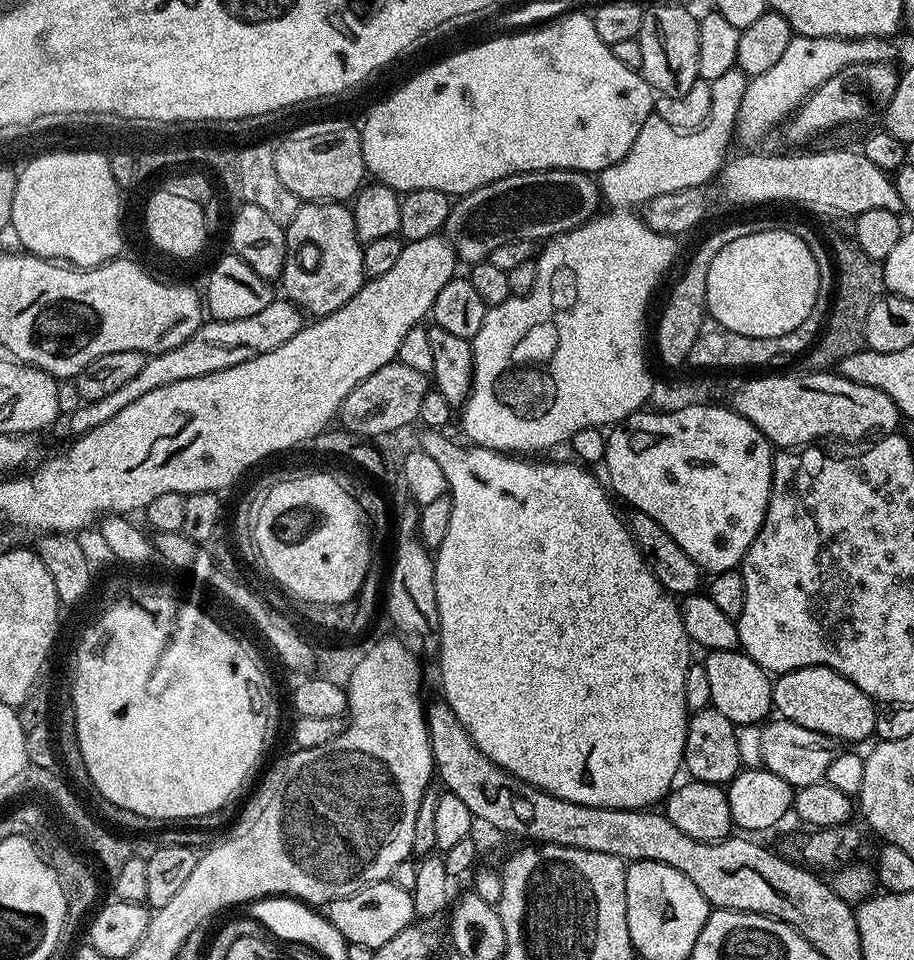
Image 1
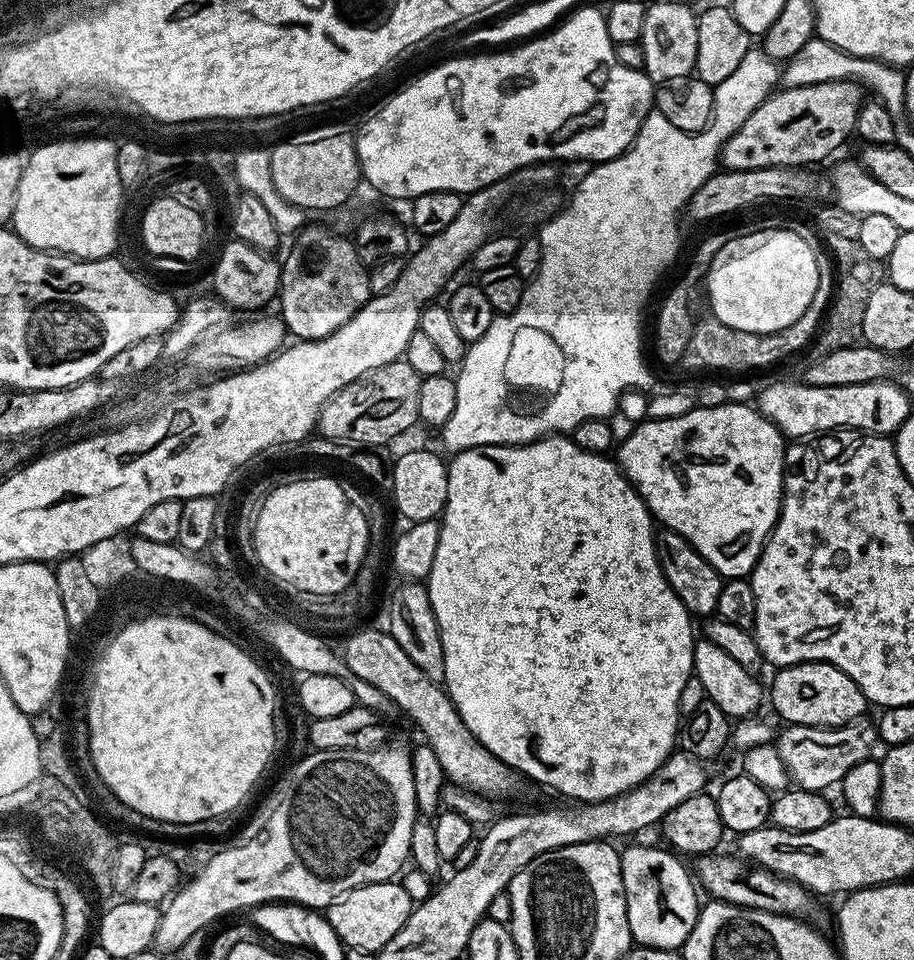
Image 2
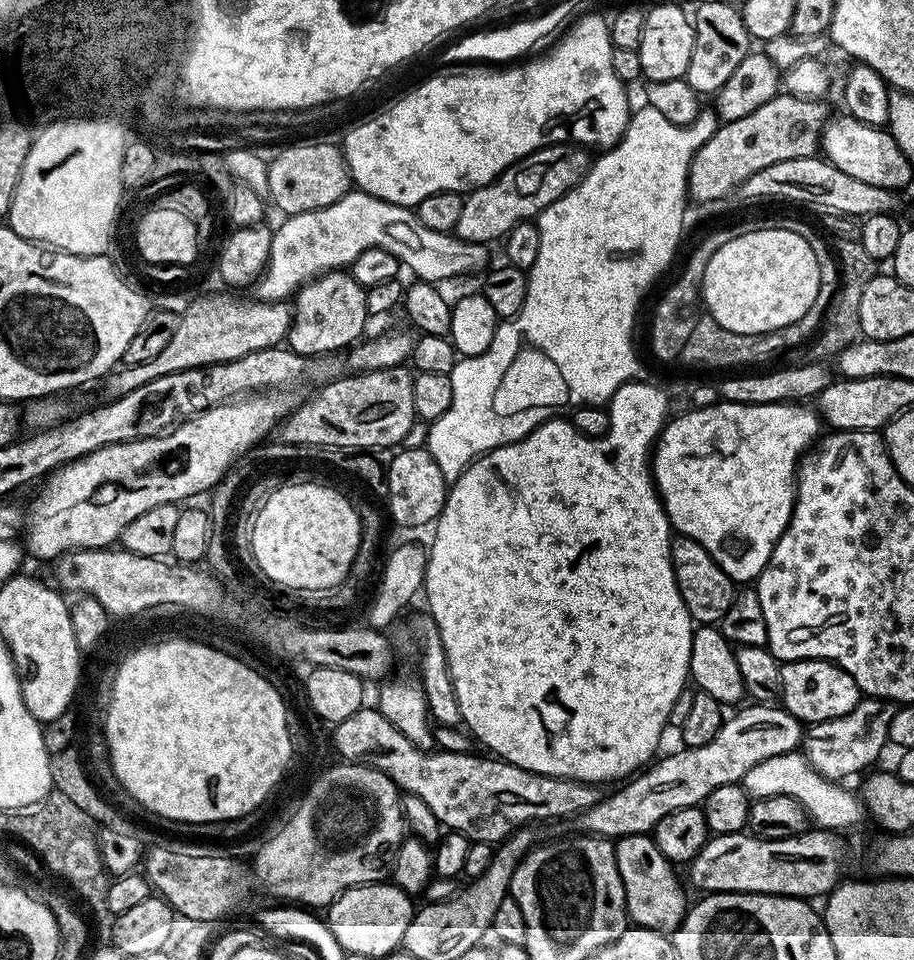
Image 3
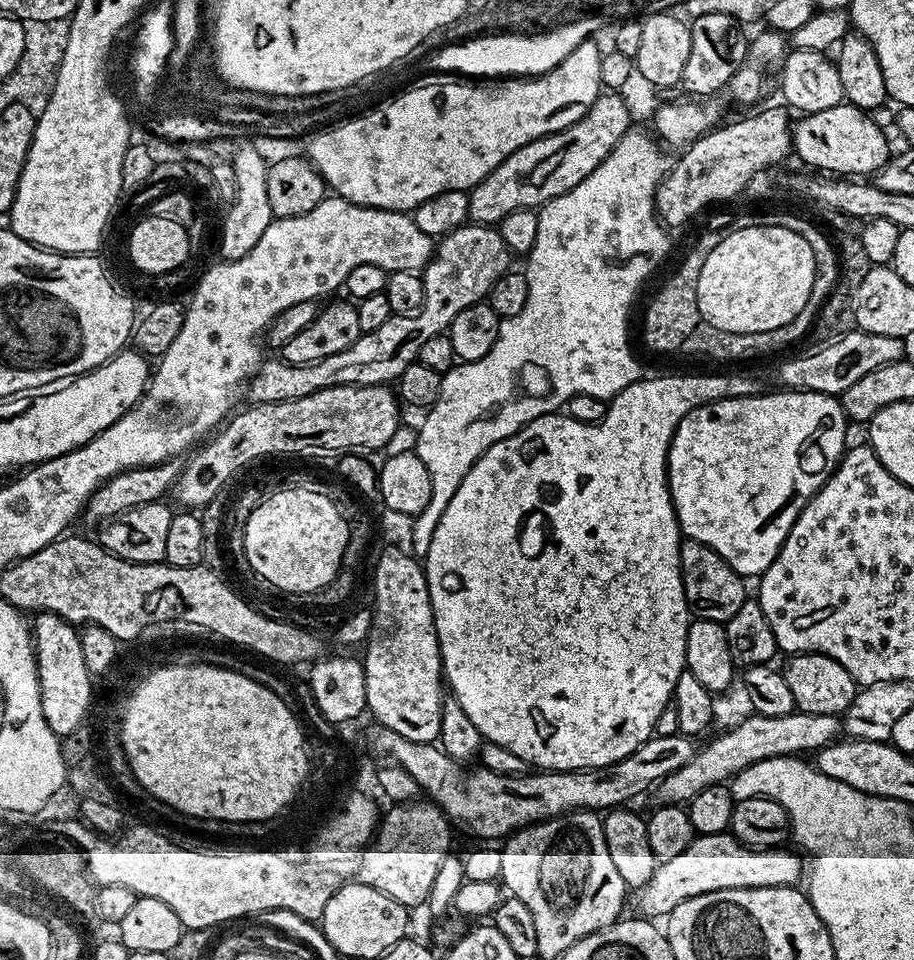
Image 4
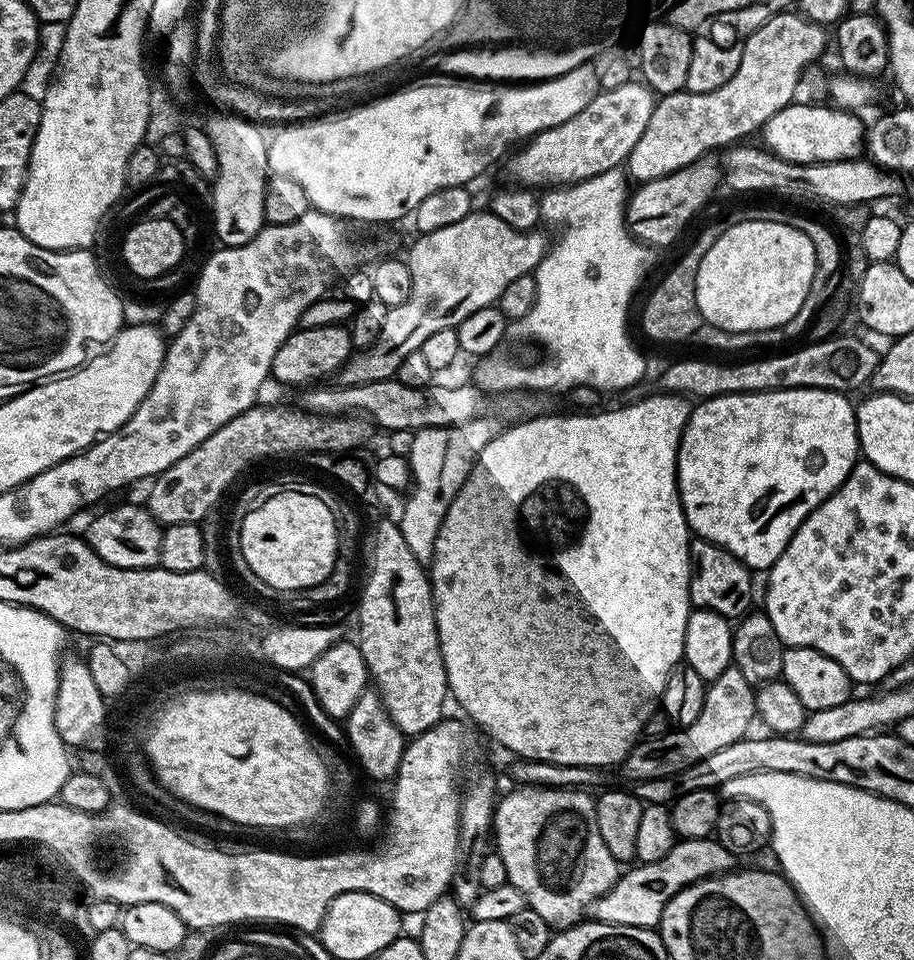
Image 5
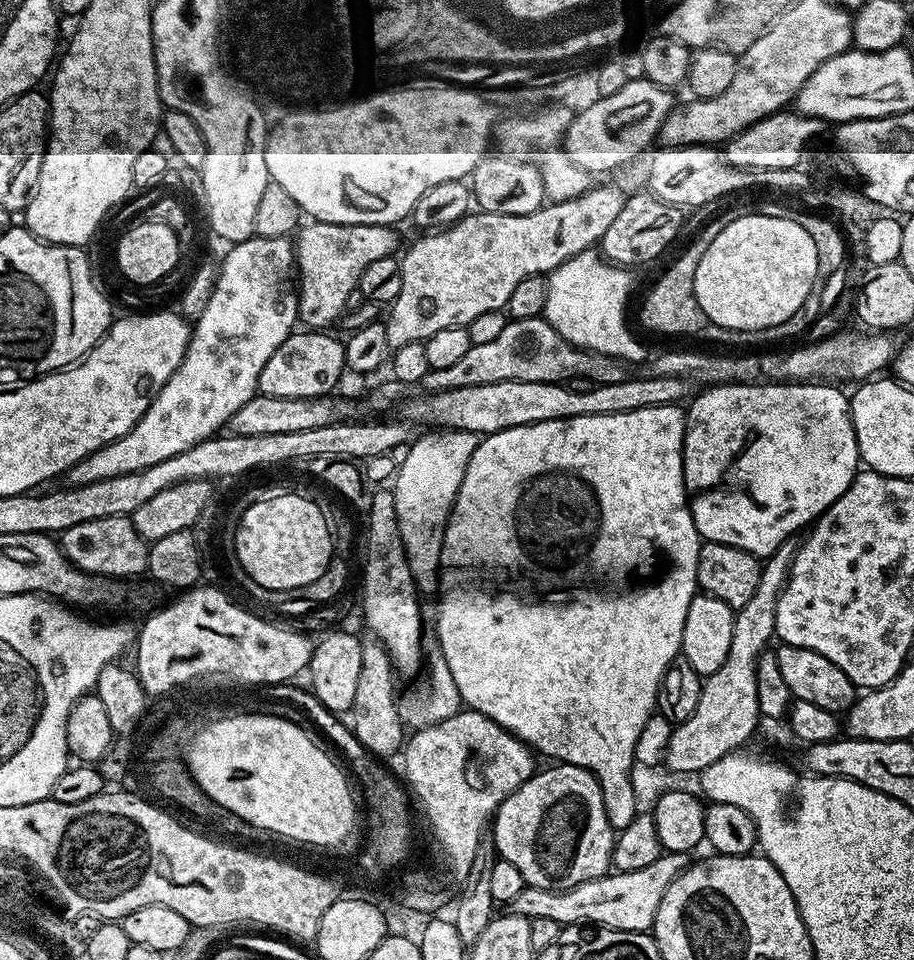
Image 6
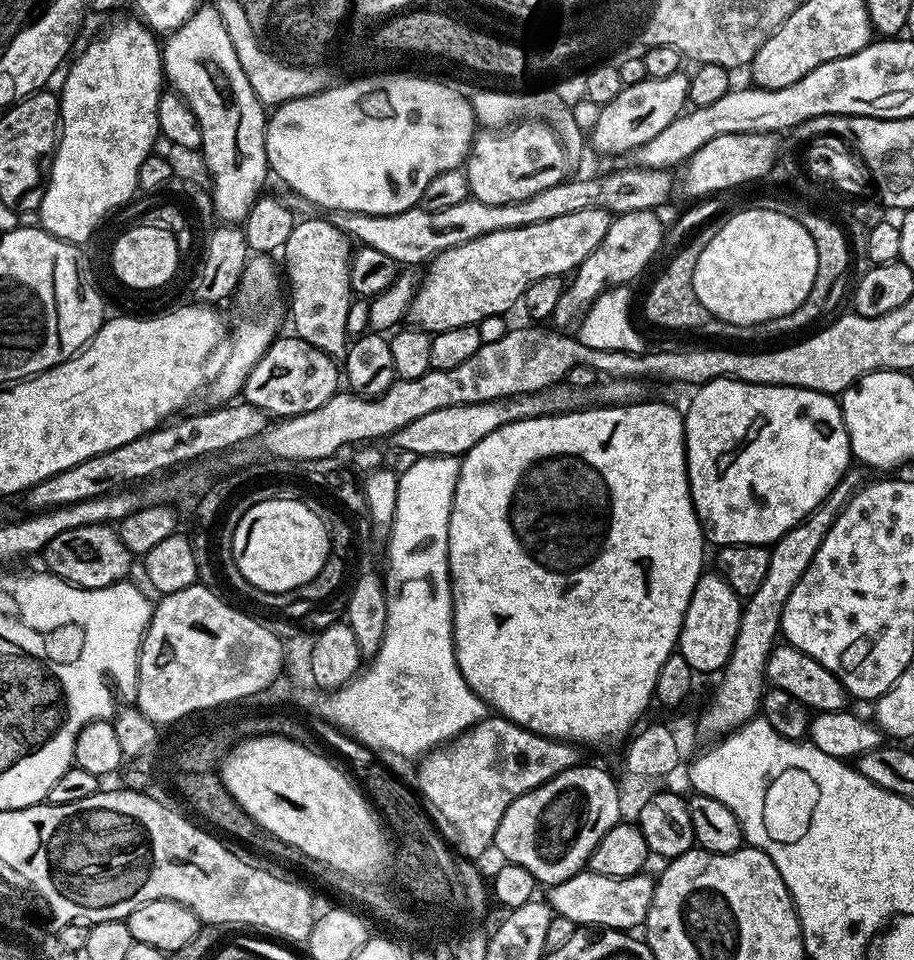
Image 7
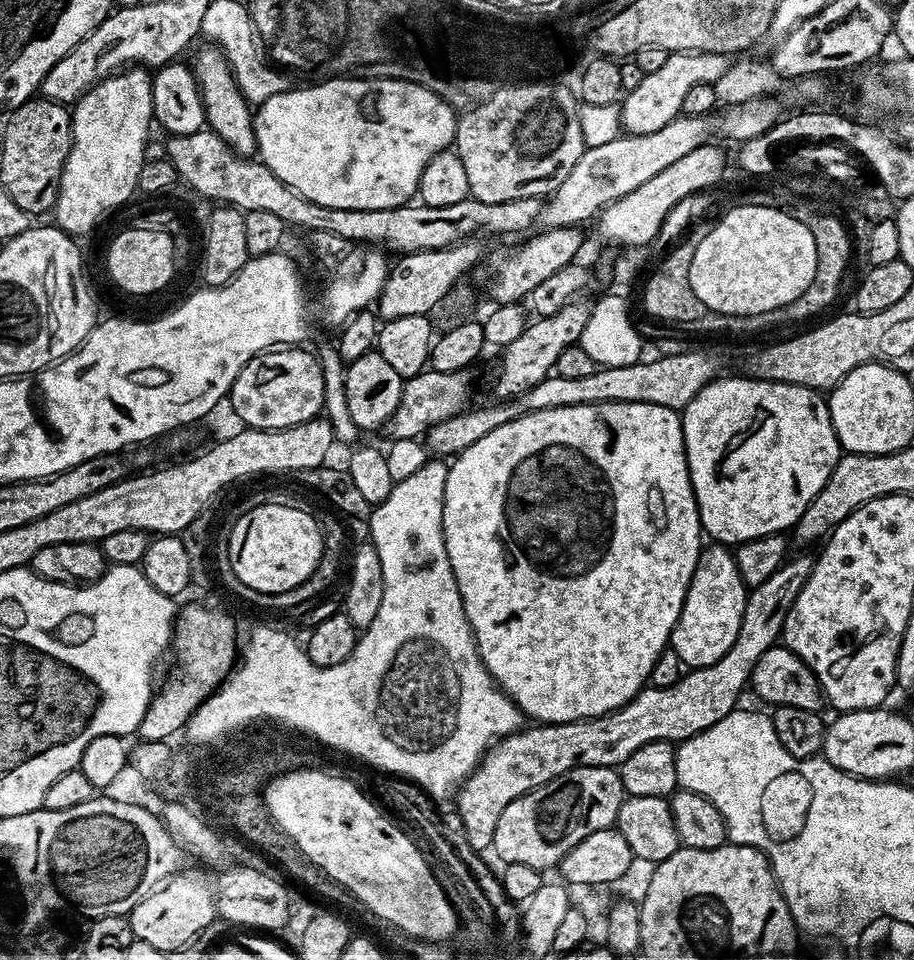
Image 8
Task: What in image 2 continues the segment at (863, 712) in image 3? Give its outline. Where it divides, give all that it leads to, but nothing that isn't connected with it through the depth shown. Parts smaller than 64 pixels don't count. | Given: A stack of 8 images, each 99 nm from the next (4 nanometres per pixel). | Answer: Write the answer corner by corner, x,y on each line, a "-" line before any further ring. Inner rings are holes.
861,718
840,728
802,727
787,725
777,735
775,745
788,770
791,781
802,789
811,792
827,791
828,787
839,785
850,768
869,759
872,748
878,742
878,730
875,723

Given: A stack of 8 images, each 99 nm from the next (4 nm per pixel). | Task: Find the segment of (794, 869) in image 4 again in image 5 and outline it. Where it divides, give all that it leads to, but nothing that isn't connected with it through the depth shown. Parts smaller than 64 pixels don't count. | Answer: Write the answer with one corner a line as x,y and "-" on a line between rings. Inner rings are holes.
677,839
666,858
658,858
658,862
649,864
637,863
632,866
636,868
629,872
627,869
606,895
592,903
591,919
600,920
604,924
655,929
670,898
700,880
709,880
711,876
723,876
725,872
733,871
732,860
734,861
734,854
726,850
726,846
722,846
719,839

